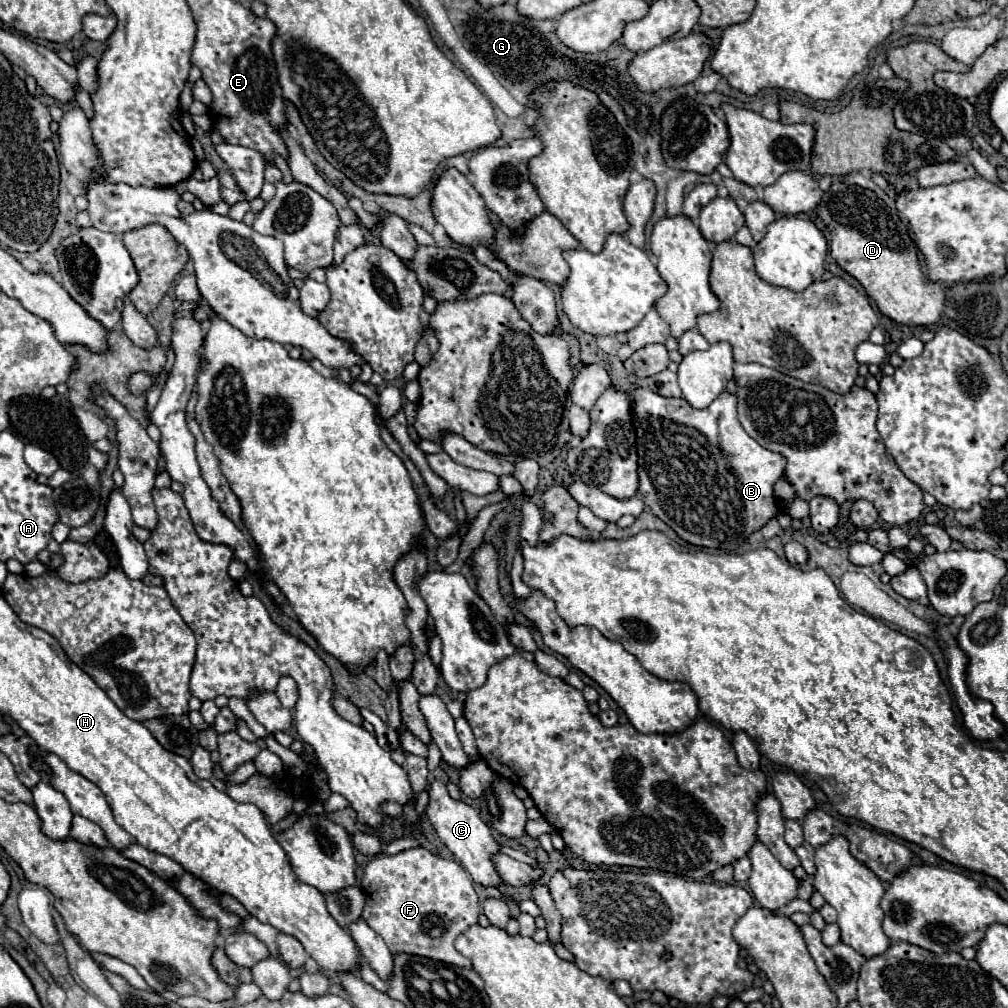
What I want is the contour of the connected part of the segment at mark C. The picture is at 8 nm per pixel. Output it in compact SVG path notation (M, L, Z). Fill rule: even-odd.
M433 780L433 784L429 786L429 806L427 806L427 818L431 820L435 832L439 834L441 842L461 860L461 864L465 866L465 870L473 876L475 882L479 882L481 886L495 886L499 888L503 884L499 872L493 866L493 856L501 852L499 842L493 838L489 826L479 818L479 814L475 812L473 806L465 804L463 800L453 800L445 788L445 784Z

